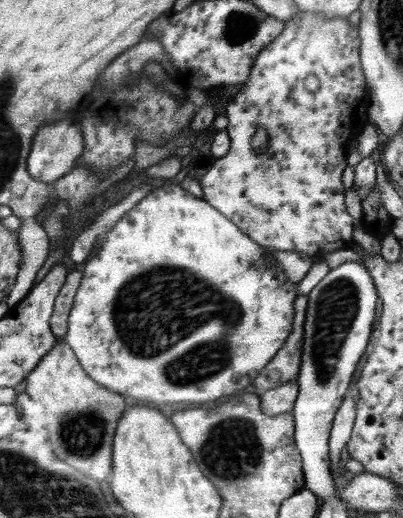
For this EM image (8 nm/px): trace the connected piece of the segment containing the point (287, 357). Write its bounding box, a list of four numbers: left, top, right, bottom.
[252,296,307,393]

